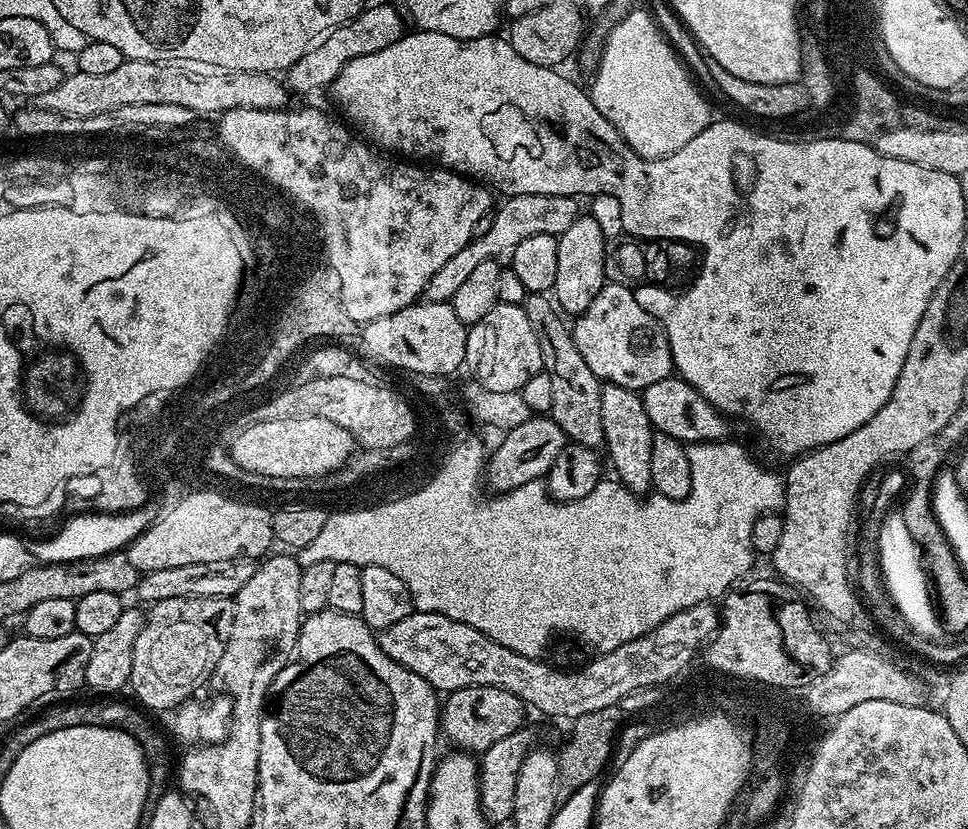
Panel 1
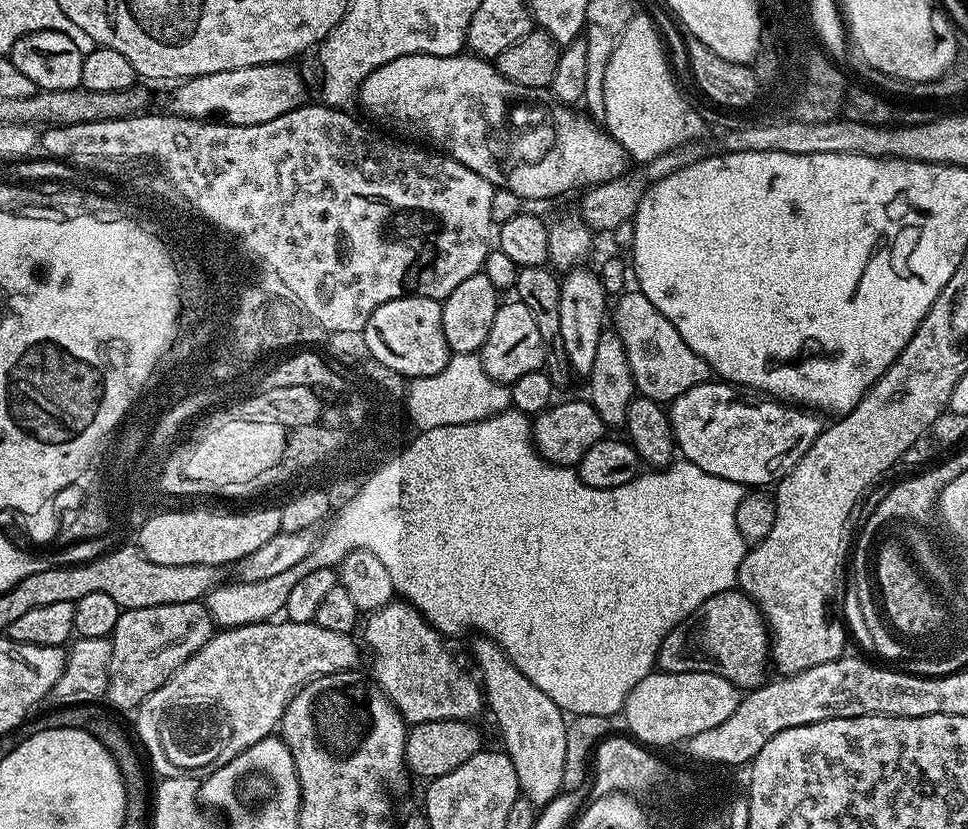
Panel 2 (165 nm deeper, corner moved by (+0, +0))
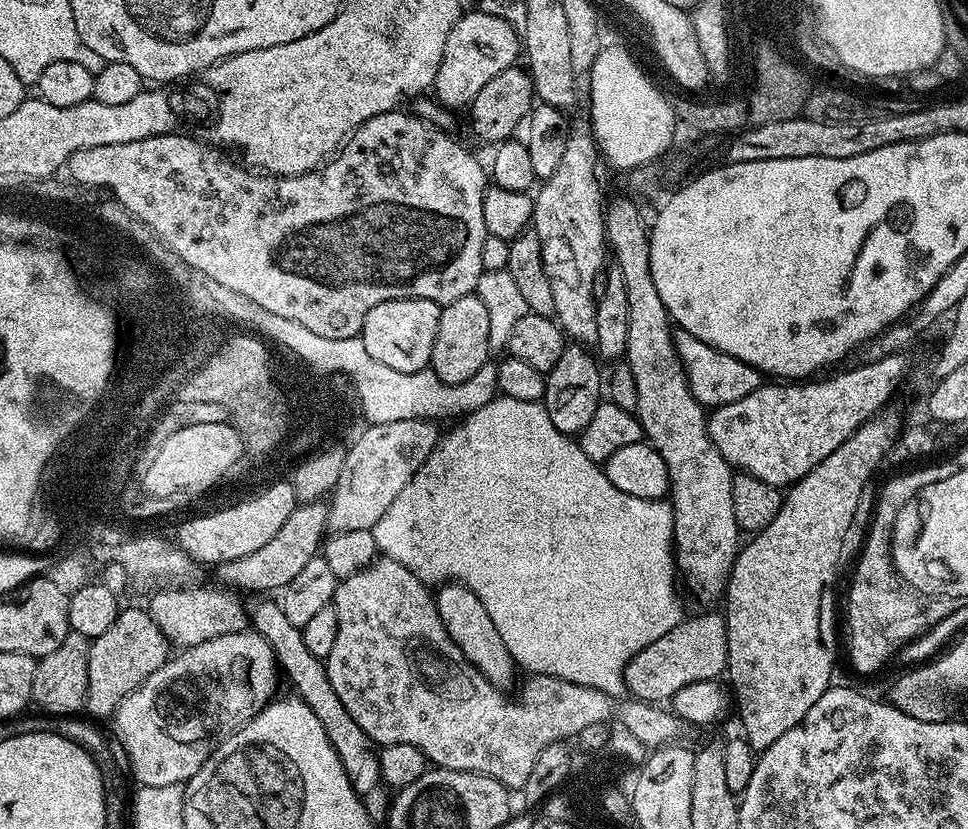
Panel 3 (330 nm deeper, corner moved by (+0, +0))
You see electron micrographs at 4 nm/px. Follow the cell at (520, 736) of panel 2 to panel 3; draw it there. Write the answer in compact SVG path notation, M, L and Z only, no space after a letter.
M445 582L435 589L434 599L438 618L442 618L442 626L446 626L446 634L450 634L454 646L458 646L462 654L466 654L470 663L498 689L508 690L512 683L515 685L518 669L514 658L510 650L506 650L506 642L502 642L502 637L494 627L486 606L482 606L478 599L478 594L474 594L474 590L464 584Z

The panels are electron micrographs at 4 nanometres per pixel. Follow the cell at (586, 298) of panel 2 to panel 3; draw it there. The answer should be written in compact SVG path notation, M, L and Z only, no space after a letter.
M572 342L564 347L562 358L558 358L558 362L554 362L554 366L546 373L542 403L546 414L550 414L550 422L554 422L554 426L558 426L558 430L567 436L575 437L586 426L590 426L594 410L598 410L602 403L599 366L597 357L587 347Z

